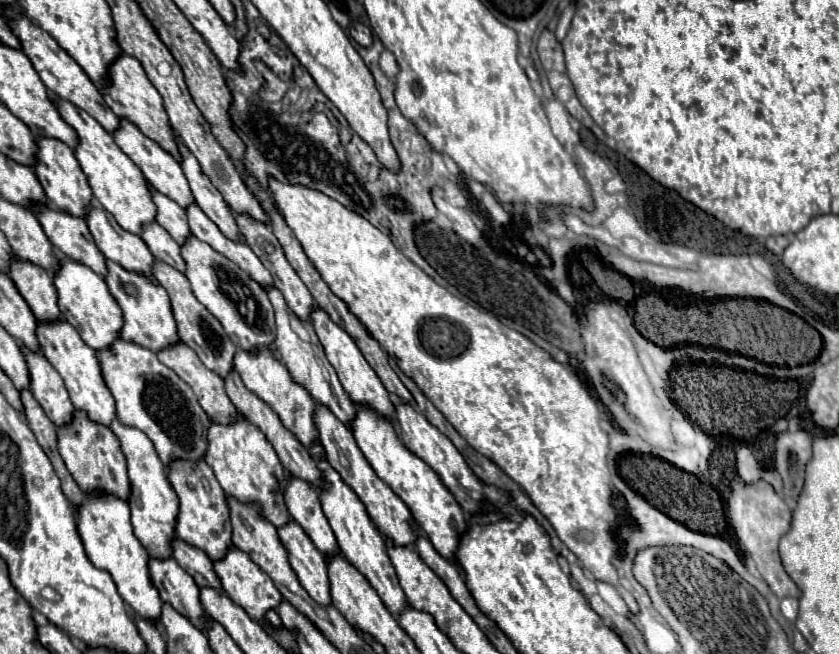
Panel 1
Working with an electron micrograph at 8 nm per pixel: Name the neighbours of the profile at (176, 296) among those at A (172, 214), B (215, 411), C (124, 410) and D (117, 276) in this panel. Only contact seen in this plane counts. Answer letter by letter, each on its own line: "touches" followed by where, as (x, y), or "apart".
A: apart
B: touches (200, 359)
C: apart
D: touches (170, 305)

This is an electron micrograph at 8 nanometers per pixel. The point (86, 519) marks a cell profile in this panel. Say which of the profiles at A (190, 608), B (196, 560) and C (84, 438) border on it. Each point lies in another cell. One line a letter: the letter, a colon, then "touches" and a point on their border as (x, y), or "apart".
A: touches (151, 581)
B: apart
C: touches (107, 492)

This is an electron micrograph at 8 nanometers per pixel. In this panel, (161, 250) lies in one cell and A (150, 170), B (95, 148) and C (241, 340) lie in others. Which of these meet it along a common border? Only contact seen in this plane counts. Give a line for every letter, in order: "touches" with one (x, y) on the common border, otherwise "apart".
A: apart
B: touches (143, 224)
C: touches (182, 257)

